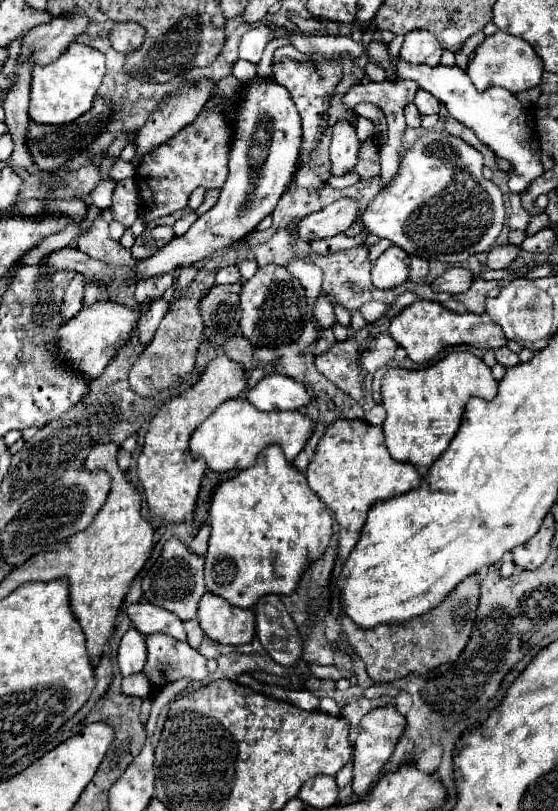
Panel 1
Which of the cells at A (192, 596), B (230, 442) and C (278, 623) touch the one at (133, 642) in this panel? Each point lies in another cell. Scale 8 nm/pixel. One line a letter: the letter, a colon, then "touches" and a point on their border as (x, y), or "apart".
A: apart
B: apart
C: apart

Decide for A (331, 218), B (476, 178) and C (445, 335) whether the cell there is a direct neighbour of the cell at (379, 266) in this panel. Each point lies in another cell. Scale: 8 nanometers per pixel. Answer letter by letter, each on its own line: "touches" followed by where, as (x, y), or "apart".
A: apart
B: touches (402, 248)
C: apart

